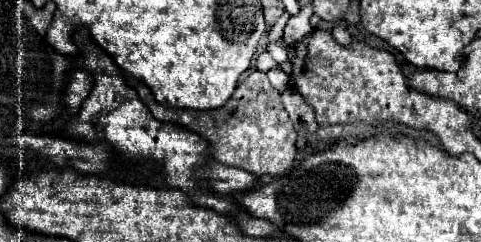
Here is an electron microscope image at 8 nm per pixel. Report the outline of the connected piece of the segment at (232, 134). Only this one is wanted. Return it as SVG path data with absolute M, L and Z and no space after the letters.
M254 70L232 94L228 104L216 110L188 110L188 108L172 108L156 102L152 92L132 76L128 76L128 84L138 92L144 106L152 112L156 120L162 122L178 122L184 128L194 130L202 138L212 144L212 156L226 166L236 166L256 176L282 176L286 170L294 166L296 160L296 130L284 110L280 98L282 94L268 82L264 72Z

